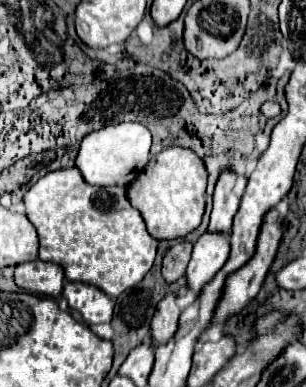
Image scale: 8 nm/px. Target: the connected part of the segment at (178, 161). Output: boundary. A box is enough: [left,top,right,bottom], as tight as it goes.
[129,148,207,240]

